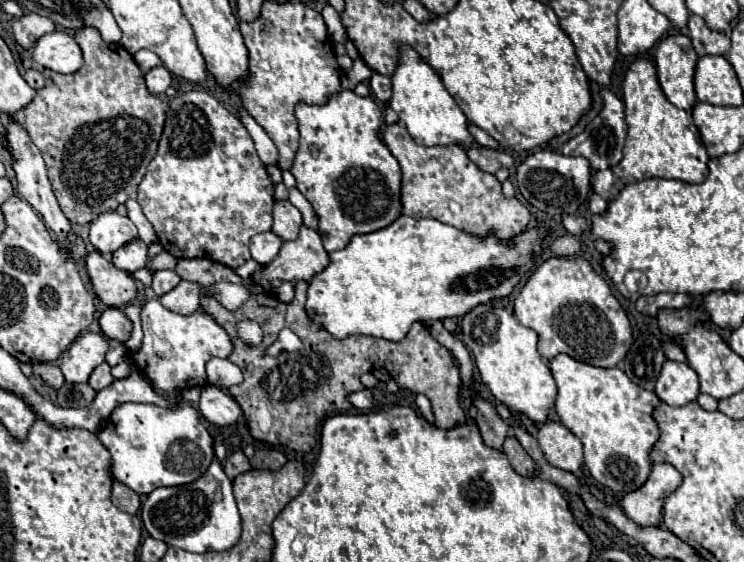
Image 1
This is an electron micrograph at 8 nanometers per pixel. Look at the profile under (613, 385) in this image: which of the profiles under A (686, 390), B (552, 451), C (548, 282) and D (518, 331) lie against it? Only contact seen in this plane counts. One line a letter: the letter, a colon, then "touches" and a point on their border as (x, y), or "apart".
A: touches (657, 396)
B: touches (578, 438)
C: touches (583, 362)
D: touches (554, 382)

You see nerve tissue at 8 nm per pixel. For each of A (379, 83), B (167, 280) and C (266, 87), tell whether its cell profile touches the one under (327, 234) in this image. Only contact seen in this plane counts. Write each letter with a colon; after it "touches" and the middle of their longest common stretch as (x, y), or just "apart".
A: touches (375, 98)
B: apart
C: touches (298, 121)

